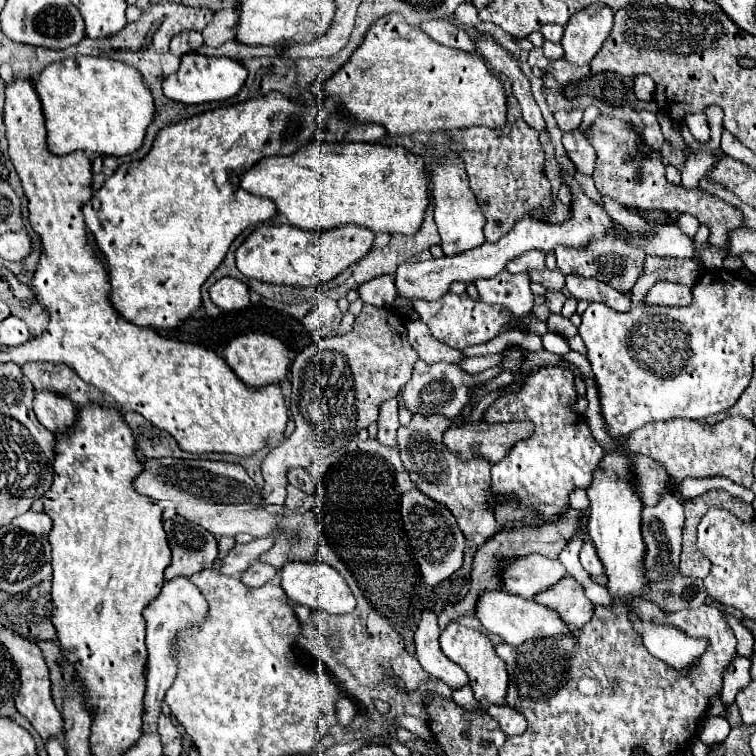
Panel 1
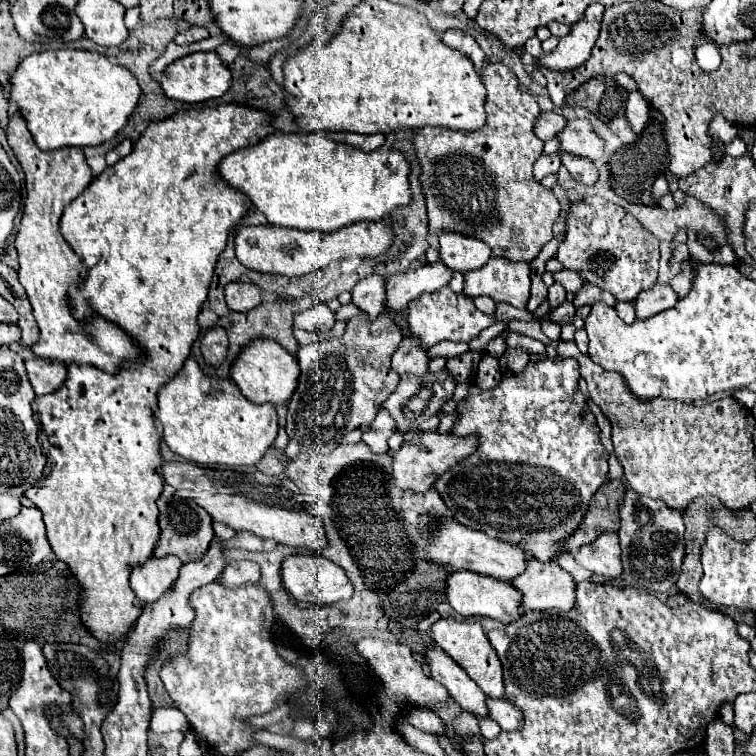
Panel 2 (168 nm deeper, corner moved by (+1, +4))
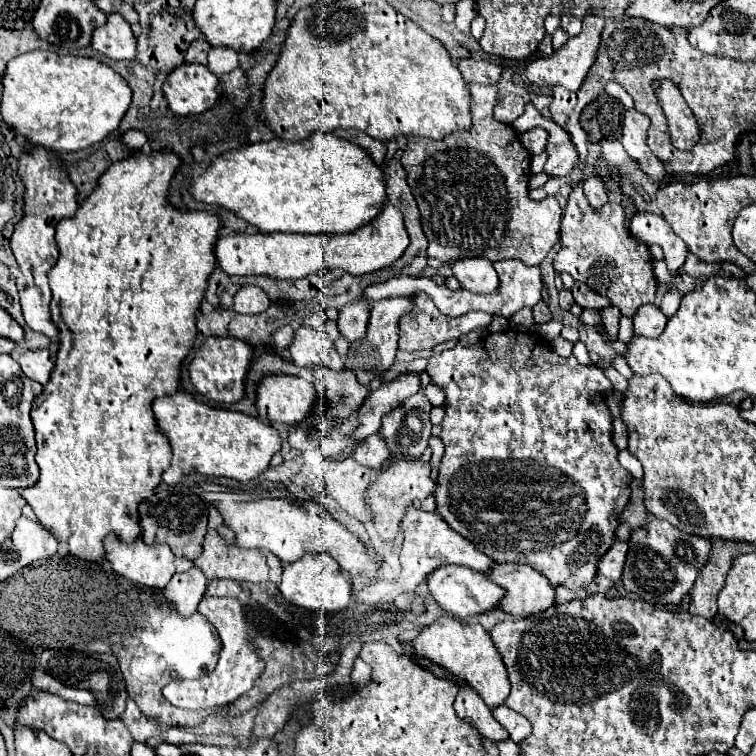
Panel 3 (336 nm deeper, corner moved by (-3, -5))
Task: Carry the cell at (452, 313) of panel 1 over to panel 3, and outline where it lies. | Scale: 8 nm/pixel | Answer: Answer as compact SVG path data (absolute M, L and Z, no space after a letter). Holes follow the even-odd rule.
M426 293L412 295L412 301L414 301L412 311L400 319L400 339L398 339L398 347L402 351L408 351L408 353L418 353L418 351L432 349L432 347L436 347L444 341L458 339L460 335L466 335L472 329L486 329L492 323L492 315L488 315L484 311L470 311L470 313L466 313L462 317L456 317L456 319L444 317L442 313L438 313L434 301Z

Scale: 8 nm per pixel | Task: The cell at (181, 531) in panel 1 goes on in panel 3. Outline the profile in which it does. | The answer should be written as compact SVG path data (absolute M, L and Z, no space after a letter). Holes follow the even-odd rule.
M164 481L156 487L154 495L144 499L138 505L142 539L150 543L166 543L170 545L176 557L196 559L202 549L202 539L208 527L208 507L206 503L194 493L192 487L186 485L166 485Z

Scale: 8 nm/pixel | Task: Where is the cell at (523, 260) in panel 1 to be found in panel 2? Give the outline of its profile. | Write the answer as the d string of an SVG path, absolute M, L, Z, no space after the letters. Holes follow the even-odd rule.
M488 64L484 70L482 70L482 82L488 90L486 94L486 124L474 132L468 132L468 130L450 130L450 128L444 128L444 126L426 126L426 128L420 128L416 130L416 136L414 136L414 144L416 144L416 150L418 150L418 158L422 162L422 190L424 190L424 196L426 196L426 206L428 206L428 220L430 220L430 228L432 232L442 232L442 230L450 230L450 232L460 232L460 234L468 234L472 238L480 238L482 242L485 242L492 248L492 256L498 256L498 258L508 258L512 262L532 262L538 252L542 250L542 246L552 240L552 224L558 220L560 216L560 204L556 200L556 196L552 194L552 190L544 188L538 180L534 180L532 176L532 166L534 162L544 154L544 142L534 134L534 124L536 120L540 118L540 108L538 108L538 102L532 94L524 94L520 88L518 88L518 80L516 76L512 74L512 70L504 64Z

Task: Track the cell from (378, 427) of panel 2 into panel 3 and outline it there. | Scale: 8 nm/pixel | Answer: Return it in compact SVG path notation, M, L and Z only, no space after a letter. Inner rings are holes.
M374 433L372 437L368 437L368 441L364 441L364 445L360 445L354 451L352 457L364 467L382 469L386 465L386 461L390 459L390 453L388 453L388 447L384 445L384 441L380 441L380 433Z

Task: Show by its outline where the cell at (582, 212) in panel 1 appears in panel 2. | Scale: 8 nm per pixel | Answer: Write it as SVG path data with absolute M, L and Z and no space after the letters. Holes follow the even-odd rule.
M442 262L424 264L416 270L392 274L386 278L386 306L394 310L406 310L410 300L420 298L424 292L436 292L452 280L452 270Z

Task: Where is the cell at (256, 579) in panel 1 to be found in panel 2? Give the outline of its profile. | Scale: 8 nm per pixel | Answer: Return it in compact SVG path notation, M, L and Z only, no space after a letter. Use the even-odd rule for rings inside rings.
M252 560L228 562L220 576L220 582L230 588L238 588L242 584L250 584L250 582L258 582L258 580L260 580L260 566Z

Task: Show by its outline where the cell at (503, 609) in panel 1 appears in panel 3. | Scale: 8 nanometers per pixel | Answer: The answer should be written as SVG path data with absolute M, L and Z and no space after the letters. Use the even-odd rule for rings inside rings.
M442 565L434 569L426 577L426 585L430 595L436 599L436 603L448 613L452 613L454 617L470 617L476 613L486 613L492 607L496 607L500 601L500 595L504 595L504 591L492 581L488 581L484 573L476 573L474 569L460 567L460 565Z

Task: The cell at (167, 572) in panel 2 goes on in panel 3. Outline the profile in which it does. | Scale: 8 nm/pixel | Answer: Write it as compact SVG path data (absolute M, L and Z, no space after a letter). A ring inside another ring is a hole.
M114 533L104 537L102 545L104 545L104 559L114 567L114 571L132 579L134 583L164 589L168 585L172 573L176 571L174 555L168 549L168 545L146 545L142 539L134 539L132 543L126 543L126 541L120 541Z

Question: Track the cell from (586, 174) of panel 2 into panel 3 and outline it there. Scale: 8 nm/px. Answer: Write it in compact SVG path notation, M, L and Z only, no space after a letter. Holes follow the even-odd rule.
M588 177L584 181L584 195L592 209L602 209L602 205L608 203L608 195L604 189L604 183L598 177Z

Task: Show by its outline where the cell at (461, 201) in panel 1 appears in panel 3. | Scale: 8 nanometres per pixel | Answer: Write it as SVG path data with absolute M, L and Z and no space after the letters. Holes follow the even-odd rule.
M484 257L478 259L462 259L450 263L454 277L460 285L472 293L496 293L500 279L492 263Z

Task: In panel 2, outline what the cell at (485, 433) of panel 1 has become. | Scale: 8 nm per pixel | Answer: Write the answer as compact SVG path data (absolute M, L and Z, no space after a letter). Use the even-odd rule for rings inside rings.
M436 430L424 432L416 440L404 442L404 446L394 454L394 484L402 490L416 490L416 492L426 492L428 488L434 486L434 482L448 470L452 470L458 462L468 458L472 452L480 448L480 440L470 434L470 436L456 436L456 434L440 434Z

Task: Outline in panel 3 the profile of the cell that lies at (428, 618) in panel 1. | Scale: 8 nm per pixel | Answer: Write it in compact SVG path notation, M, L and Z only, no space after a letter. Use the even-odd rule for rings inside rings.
M466 685L460 689L456 703L454 703L454 709L456 709L456 715L462 721L476 727L482 737L486 737L490 741L508 739L506 729L492 717L490 707L480 699L480 695L476 695L476 691L472 687Z

